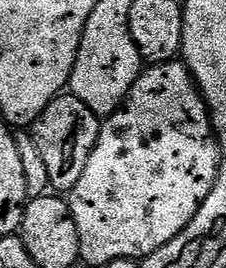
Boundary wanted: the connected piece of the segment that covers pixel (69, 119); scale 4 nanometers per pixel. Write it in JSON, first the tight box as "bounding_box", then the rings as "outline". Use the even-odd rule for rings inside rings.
{"bounding_box":[32,93,100,193],"outline":[[[63,93],[54,99],[40,113],[34,122],[32,134],[36,141],[36,149],[40,149],[40,158],[48,169],[48,181],[51,188],[58,193],[69,193],[84,174],[84,165],[88,165],[88,157],[92,157],[92,149],[96,149],[96,141],[100,130],[99,116],[84,105],[72,94]]]}

